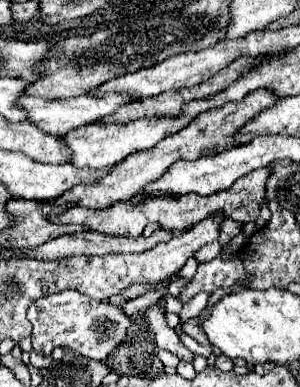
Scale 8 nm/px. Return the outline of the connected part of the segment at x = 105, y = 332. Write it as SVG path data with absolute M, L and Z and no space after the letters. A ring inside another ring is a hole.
M62 291L38 299L28 309L28 321L32 323L32 347L42 357L50 357L54 347L68 347L84 357L102 361L106 359L126 337L130 319L120 307L106 301L90 299L78 291Z

